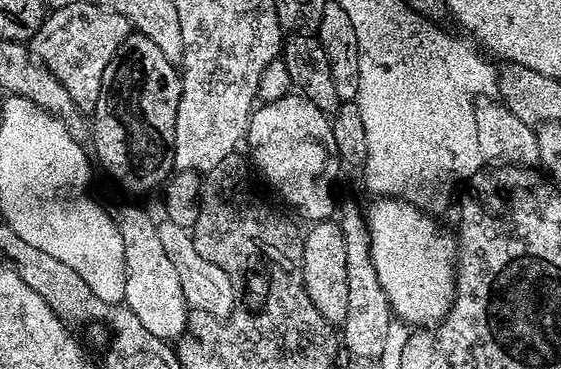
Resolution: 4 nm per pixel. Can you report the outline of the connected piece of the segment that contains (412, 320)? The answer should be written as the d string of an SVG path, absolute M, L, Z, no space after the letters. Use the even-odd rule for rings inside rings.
M377 197L377 198L374 198L372 201L374 203L371 204L370 207L367 207L367 218L369 220L369 236L371 237L371 261L375 265L375 273L379 273L379 285L383 285L383 293L387 293L387 301L393 307L394 316L396 316L396 318L398 320L404 320L405 323L412 325L414 328L416 328L416 326L417 327L425 327L428 325L428 323L439 322L440 319L443 318L444 315L447 314L448 311L452 309L453 299L454 299L454 303L455 303L455 296L458 294L458 291L459 291L459 288L457 286L457 273L455 270L455 264L457 262L457 256L459 254L459 243L458 243L458 240L455 238L454 232L452 235L452 233L449 232L447 228L440 227L440 225L437 224L435 220L433 220L436 218L434 218L434 216L432 214L426 213L424 211L420 211L420 209L418 209L418 207L415 206L414 203L407 203L407 202L405 202L404 199L390 199L388 197Z

